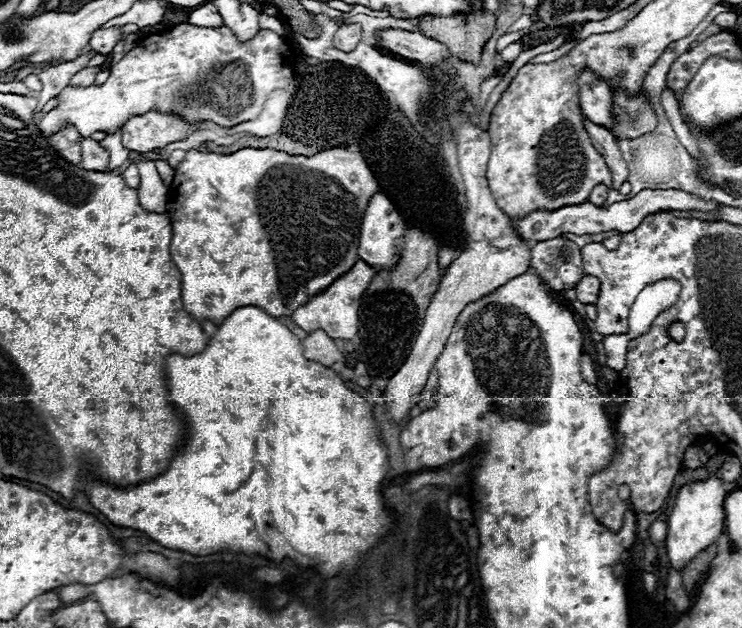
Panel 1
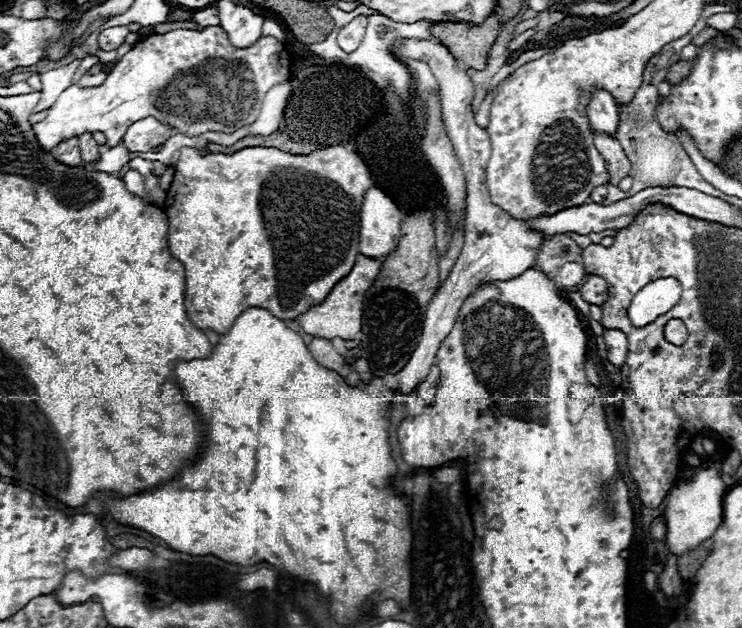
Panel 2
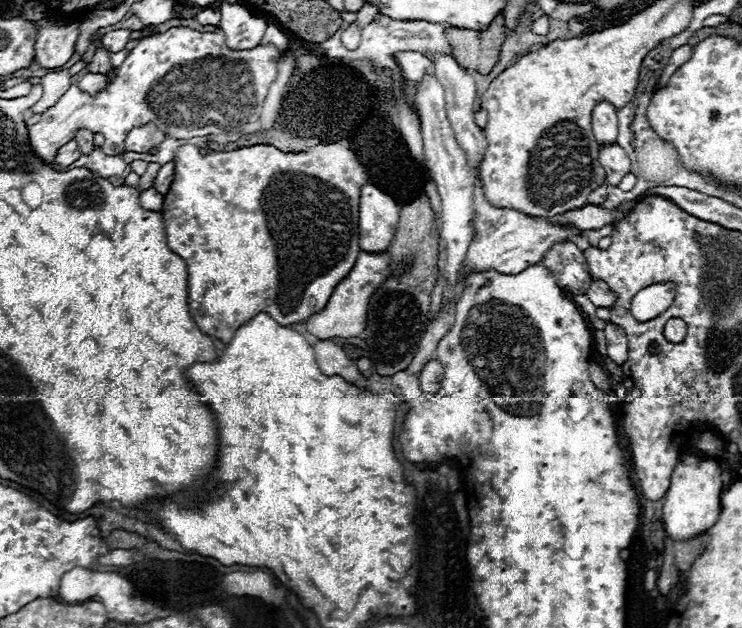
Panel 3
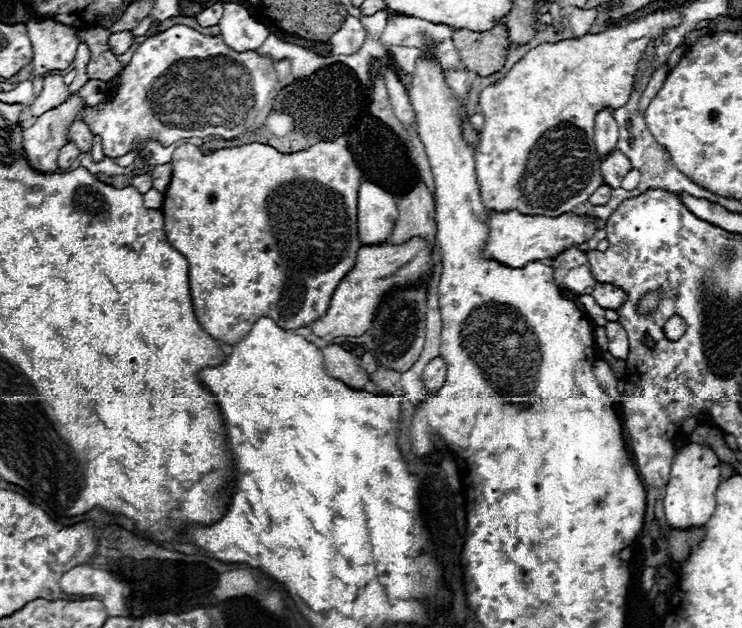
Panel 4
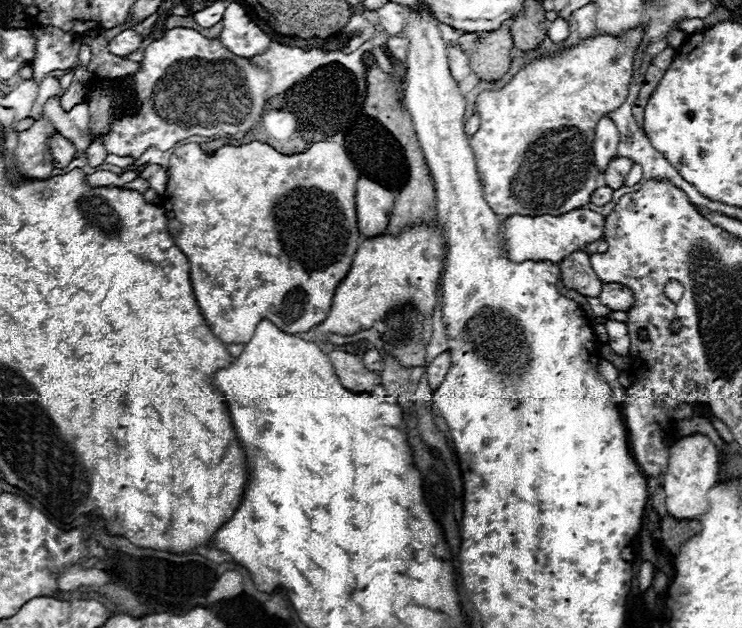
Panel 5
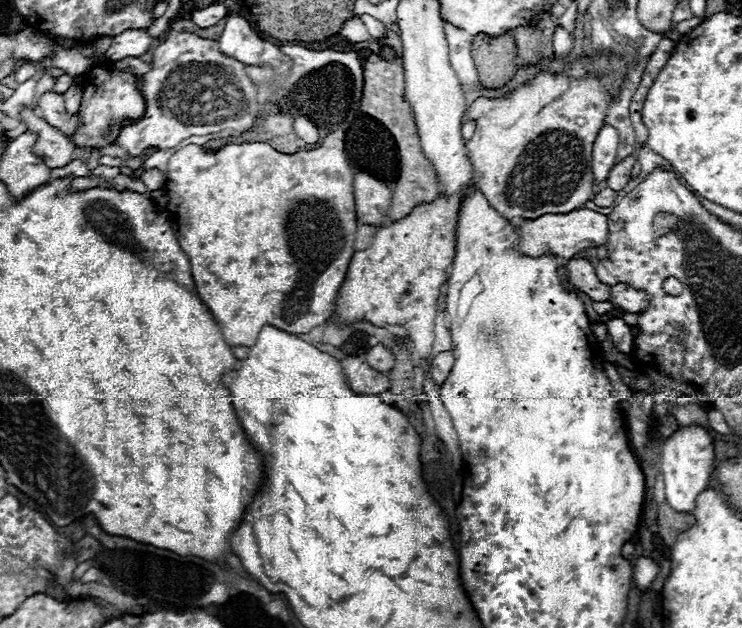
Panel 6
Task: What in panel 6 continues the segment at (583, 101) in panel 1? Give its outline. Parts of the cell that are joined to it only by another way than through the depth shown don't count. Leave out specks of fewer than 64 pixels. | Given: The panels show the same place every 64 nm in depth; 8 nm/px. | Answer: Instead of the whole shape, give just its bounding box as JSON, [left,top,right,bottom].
[592,124,618,180]

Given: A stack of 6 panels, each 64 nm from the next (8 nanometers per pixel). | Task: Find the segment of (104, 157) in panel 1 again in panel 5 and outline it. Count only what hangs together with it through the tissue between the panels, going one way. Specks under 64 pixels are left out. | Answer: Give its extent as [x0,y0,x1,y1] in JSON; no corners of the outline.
[44,100,92,152]

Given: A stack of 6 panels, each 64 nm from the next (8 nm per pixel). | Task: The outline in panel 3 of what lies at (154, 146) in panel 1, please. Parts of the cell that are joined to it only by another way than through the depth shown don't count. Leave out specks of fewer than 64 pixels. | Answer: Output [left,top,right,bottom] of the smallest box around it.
[124,122,166,152]

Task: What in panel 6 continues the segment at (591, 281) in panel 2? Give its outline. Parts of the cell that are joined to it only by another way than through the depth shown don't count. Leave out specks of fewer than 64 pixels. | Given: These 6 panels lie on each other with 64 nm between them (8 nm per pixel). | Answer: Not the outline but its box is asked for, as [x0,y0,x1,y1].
[610,284,648,312]

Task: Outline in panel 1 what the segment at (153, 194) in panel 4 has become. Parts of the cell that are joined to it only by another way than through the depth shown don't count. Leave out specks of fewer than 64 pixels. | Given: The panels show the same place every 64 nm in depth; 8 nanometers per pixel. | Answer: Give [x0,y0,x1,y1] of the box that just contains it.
[122,164,140,188]

